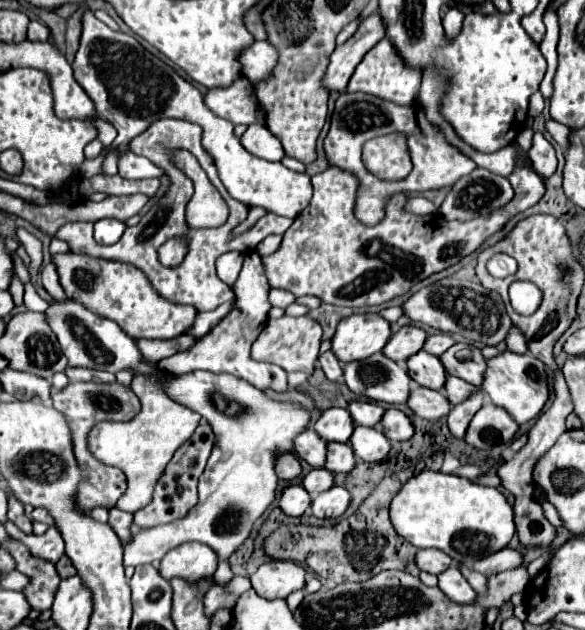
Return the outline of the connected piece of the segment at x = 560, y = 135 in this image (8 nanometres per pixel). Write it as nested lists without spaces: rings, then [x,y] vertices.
[[[548,120],[546,122],[546,130],[552,134],[552,138],[564,148],[568,144],[568,128],[564,128],[564,124],[556,124],[556,120]]]

